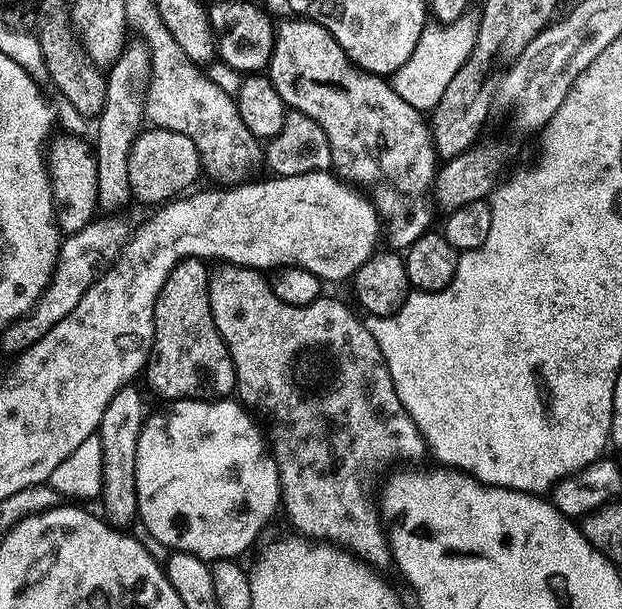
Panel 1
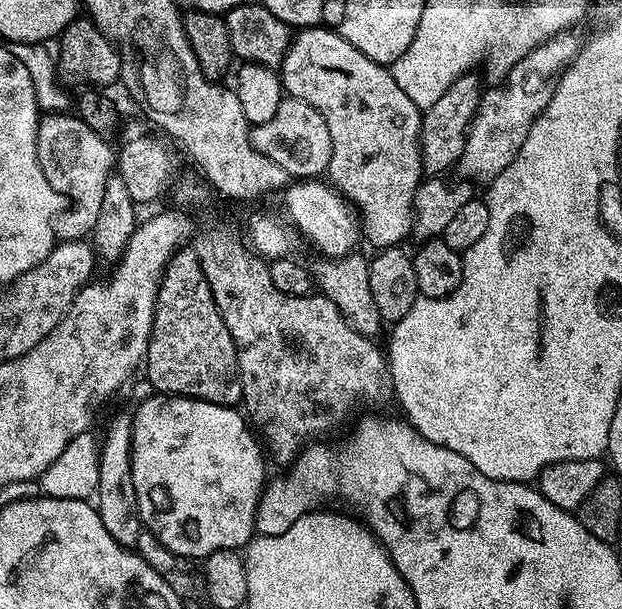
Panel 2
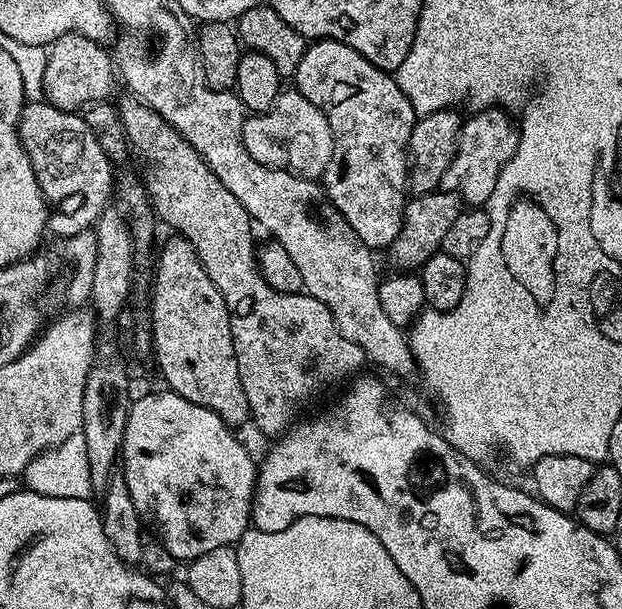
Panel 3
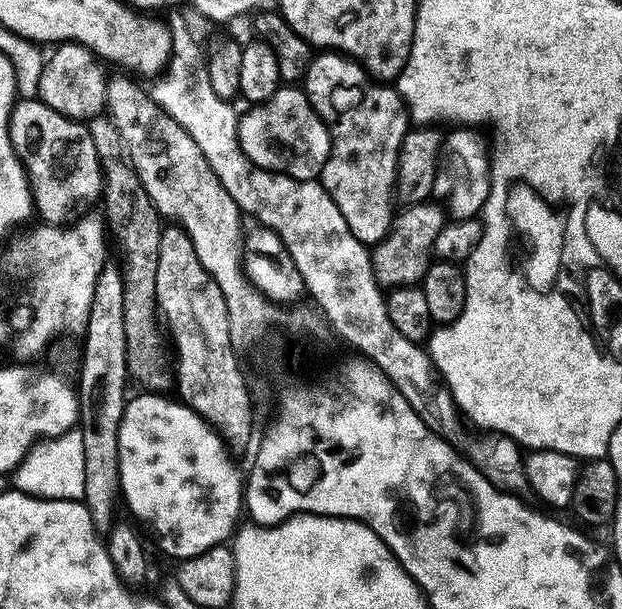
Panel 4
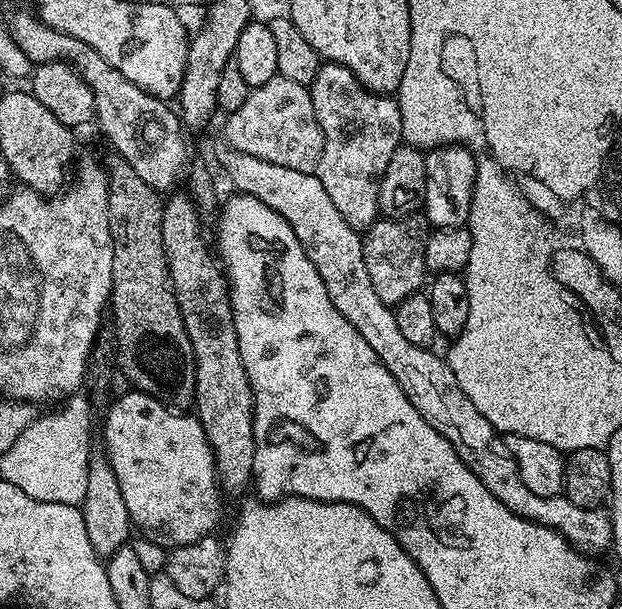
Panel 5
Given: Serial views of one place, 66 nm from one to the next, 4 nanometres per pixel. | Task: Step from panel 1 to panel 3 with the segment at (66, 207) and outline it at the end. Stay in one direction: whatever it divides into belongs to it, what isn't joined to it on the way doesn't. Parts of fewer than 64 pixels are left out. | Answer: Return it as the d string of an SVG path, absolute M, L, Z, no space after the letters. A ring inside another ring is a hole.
M28 102L20 115L18 135L45 201L68 200L71 196L84 200L84 204L77 206L76 216L49 215L47 231L67 238L91 229L109 207L114 192L114 171L113 161L102 150L92 128L86 126L83 115L64 112L47 102Z

